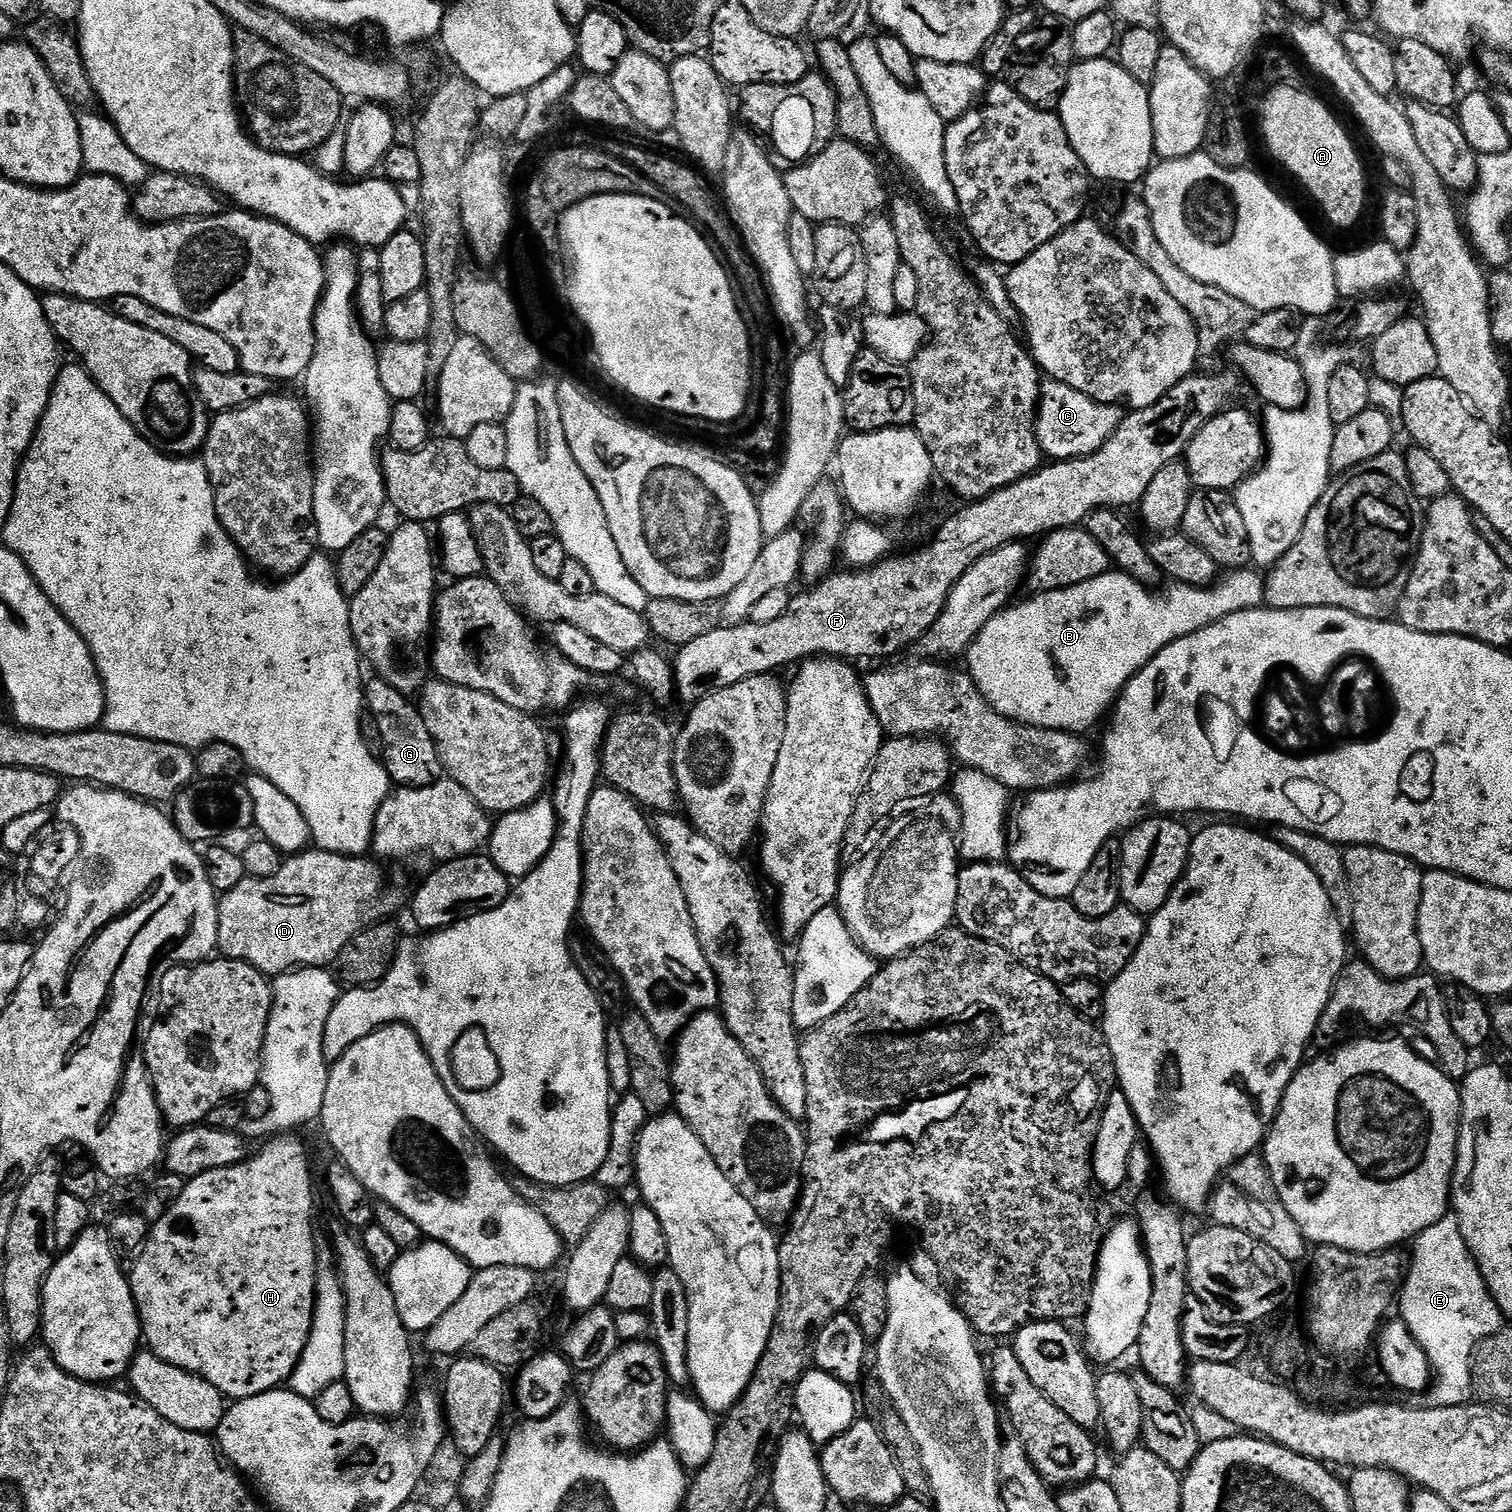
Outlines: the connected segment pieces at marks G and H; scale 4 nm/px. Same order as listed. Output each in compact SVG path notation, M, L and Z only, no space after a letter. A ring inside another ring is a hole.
M379 678L369 679L364 685L366 708L378 724L382 734L384 755L382 763L393 785L402 788L421 788L436 784L445 775L440 765L440 755L430 730L422 718L419 707L409 697L403 696L390 682Z
M281 1134L269 1139L257 1156L249 1155L240 1164L229 1168L214 1169L189 1179L182 1190L182 1198L170 1206L170 1210L160 1220L151 1225L148 1241L136 1257L136 1265L130 1273L132 1296L140 1315L140 1330L145 1345L158 1358L178 1366L182 1370L202 1377L210 1386L217 1388L229 1401L254 1398L258 1394L275 1392L292 1379L292 1371L306 1350L310 1338L312 1319L316 1309L316 1274L318 1271L318 1251L316 1236L312 1233L312 1172L308 1169L308 1156L304 1144L295 1140L295 1135Z

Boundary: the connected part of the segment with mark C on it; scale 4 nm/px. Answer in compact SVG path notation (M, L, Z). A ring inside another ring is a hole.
M1045 379L1040 385L1040 407L1036 409L1036 437L1041 453L1052 462L1094 455L1118 430L1122 419L1120 410L1115 404L1099 404L1094 398L1074 390L1074 386Z

